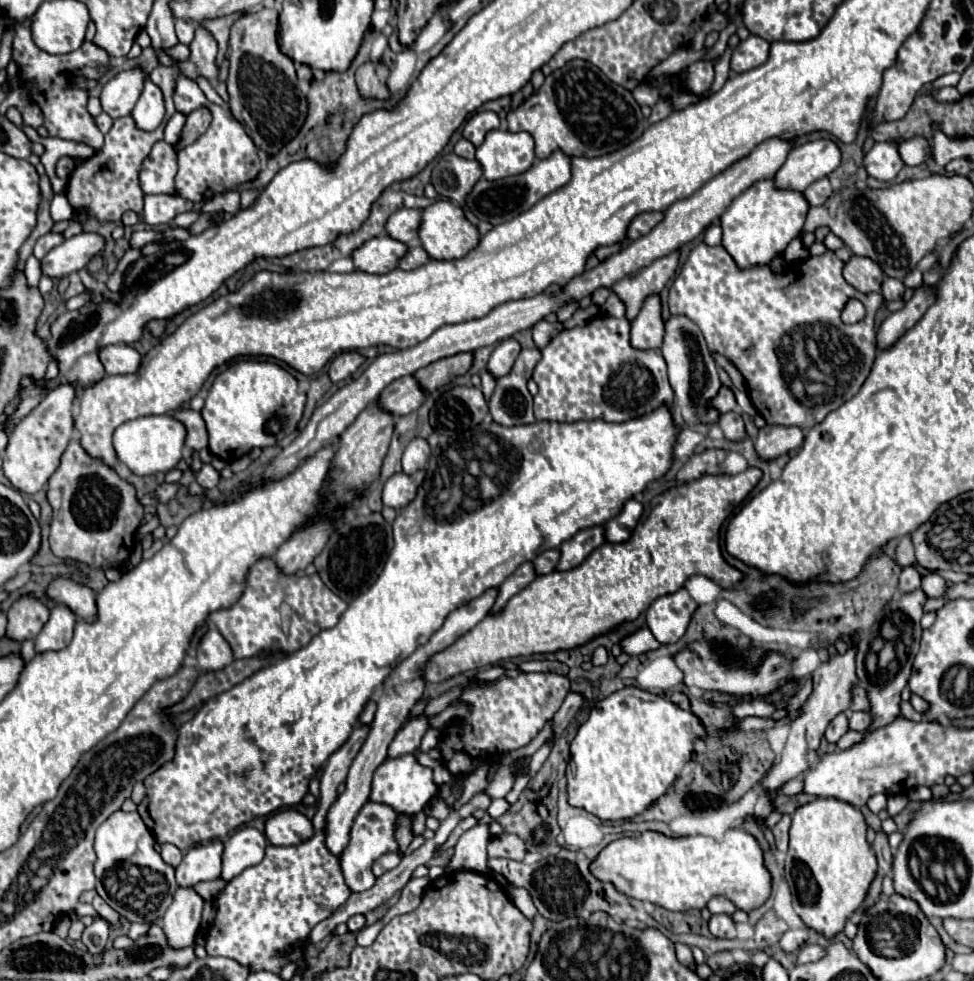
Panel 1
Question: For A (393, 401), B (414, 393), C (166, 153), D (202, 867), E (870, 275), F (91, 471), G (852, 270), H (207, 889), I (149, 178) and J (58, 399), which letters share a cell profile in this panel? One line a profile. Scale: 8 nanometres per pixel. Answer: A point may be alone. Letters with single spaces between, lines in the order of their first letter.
A B
C I
D
E G
F
H
J

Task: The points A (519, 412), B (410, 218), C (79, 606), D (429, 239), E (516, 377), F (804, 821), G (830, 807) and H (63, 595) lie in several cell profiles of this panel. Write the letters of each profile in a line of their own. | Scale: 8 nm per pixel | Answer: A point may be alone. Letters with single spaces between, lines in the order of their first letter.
A E
B
C H
D
F G

